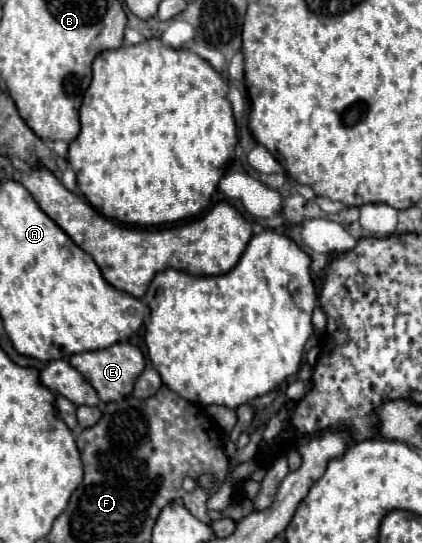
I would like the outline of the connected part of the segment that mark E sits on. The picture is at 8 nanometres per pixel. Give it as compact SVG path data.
M117 343L111 345L107 349L101 351L87 351L87 353L79 353L73 355L69 359L69 363L83 373L83 377L93 385L93 389L97 391L99 399L103 403L111 403L111 401L123 401L125 397L129 397L133 393L133 385L135 379L141 375L141 371L145 369L145 357L141 353L141 349L137 349L131 343Z

